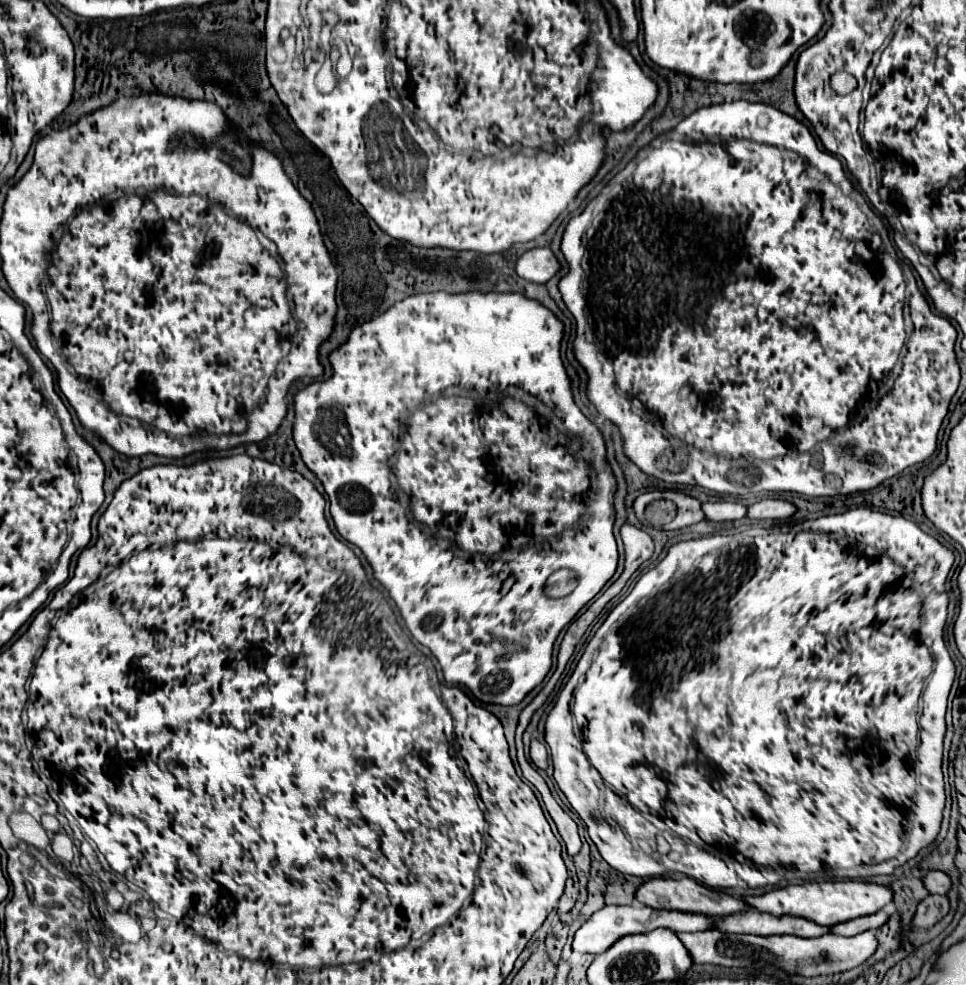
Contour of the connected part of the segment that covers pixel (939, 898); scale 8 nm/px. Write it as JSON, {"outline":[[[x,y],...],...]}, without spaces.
{"outline":[[[927,895],[915,913],[913,927],[925,929],[935,925],[939,919],[943,919],[949,913],[949,897],[947,895]]]}

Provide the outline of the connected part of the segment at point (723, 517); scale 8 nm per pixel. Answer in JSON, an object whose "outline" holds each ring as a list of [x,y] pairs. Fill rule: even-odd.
{"outline":[[[718,500],[703,503],[705,517],[711,521],[735,521],[747,515],[747,507],[737,501]]]}

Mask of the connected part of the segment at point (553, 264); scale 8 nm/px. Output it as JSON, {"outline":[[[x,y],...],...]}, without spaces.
{"outline":[[[543,247],[543,249],[531,249],[523,253],[515,269],[517,269],[517,275],[525,277],[527,281],[547,283],[553,275],[559,273],[561,263],[557,261],[557,257],[549,247]]]}

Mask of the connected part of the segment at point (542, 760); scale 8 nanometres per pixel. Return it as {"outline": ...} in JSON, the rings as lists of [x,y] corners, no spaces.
{"outline":[[[531,739],[531,761],[539,769],[547,769],[547,747],[539,739]]]}

